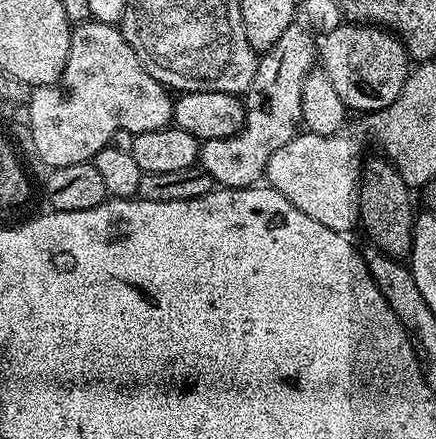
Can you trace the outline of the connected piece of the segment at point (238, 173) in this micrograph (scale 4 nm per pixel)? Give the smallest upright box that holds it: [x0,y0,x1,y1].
[199,23,318,189]

